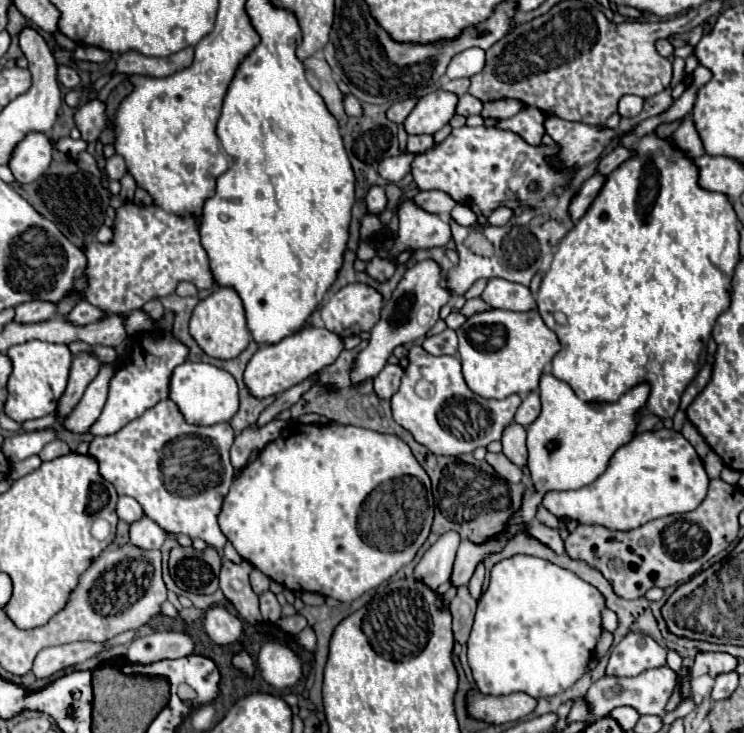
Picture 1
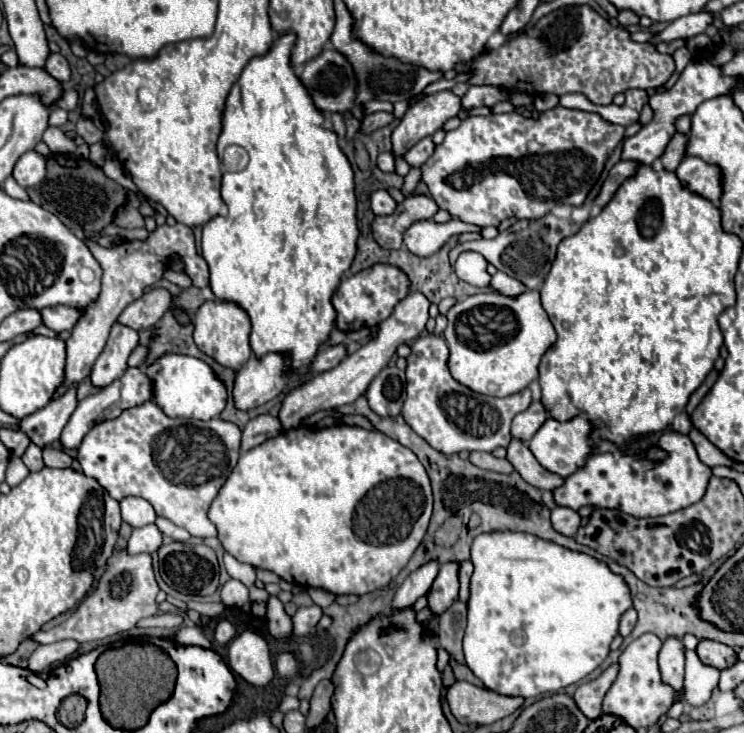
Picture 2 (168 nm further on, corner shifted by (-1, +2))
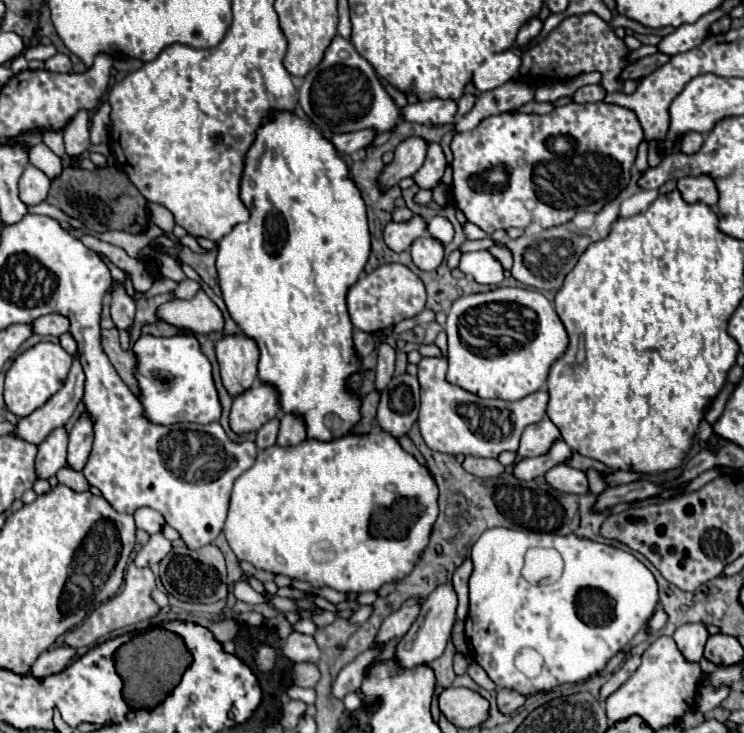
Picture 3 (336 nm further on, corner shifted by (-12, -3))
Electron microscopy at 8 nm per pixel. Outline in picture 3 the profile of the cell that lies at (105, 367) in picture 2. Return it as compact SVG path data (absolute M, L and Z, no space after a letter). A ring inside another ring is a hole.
M118 286L112 294L112 322L116 324L116 328L128 332L134 326L134 314L136 314L136 306L134 300L130 296L126 296L124 286Z

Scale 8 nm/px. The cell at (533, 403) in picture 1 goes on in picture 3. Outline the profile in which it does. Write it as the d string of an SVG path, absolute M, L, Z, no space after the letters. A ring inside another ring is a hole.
M544 416L540 422L526 426L524 434L520 438L520 448L518 454L522 458L530 458L530 456L542 456L548 452L550 444L560 436L560 430L556 428L556 424Z

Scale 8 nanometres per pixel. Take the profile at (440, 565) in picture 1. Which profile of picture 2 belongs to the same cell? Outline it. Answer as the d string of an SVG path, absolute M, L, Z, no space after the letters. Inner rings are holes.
M429 561L423 567L419 567L417 571L413 571L397 589L397 593L391 601L391 607L397 611L411 607L419 597L423 597L429 591L429 585L437 577L437 571L439 571L437 561Z

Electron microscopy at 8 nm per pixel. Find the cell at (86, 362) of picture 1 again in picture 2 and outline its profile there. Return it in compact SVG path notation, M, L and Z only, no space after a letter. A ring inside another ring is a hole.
M69 389L69 393L65 393L63 397L49 401L47 407L39 409L37 413L31 413L29 417L23 417L19 421L19 427L23 433L27 433L31 443L45 449L59 441L59 435L75 407L77 407L75 389Z

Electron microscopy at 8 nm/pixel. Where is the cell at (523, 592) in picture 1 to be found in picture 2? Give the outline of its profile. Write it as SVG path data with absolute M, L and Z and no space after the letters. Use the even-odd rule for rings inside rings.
M487 531L471 545L473 575L467 601L467 629L463 651L467 667L483 685L501 695L537 697L557 693L581 681L609 655L609 645L619 633L621 615L633 607L629 585L607 563L553 541L521 531Z

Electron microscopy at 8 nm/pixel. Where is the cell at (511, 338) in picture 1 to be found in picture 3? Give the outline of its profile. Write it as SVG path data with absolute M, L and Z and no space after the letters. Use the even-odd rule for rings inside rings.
M496 288L458 298L444 330L448 332L448 382L480 398L520 400L540 390L550 366L568 346L554 306L538 290L524 288Z

